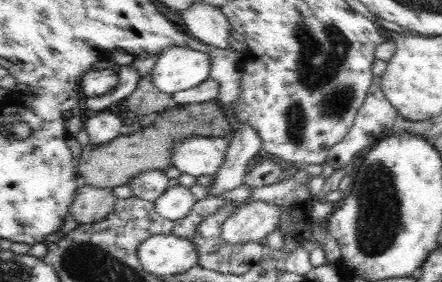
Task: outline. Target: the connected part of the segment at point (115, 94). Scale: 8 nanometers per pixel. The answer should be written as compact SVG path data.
M119 66L116 68L118 83L112 87L108 93L100 97L86 98L84 110L100 112L104 109L111 109L119 106L121 102L136 89L136 83L140 81L140 77L136 70L128 68L128 66Z

